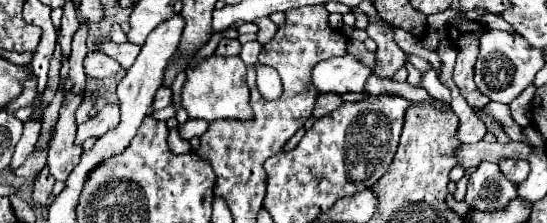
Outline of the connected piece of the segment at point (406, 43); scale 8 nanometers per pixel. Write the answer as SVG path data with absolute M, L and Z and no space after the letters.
M389 24L392 27L392 32L394 32L394 42L408 54L408 52L412 52L412 54L416 54L416 56L420 56L420 58L424 58L424 60L428 60L436 70L438 70L438 76L440 76L440 68L442 68L442 62L438 60L438 54L436 52L432 52L432 50L426 50L422 44L420 44L420 40L418 38L414 38L412 34L408 34L408 32L404 32L402 28L398 28L398 26L394 26L394 24Z

